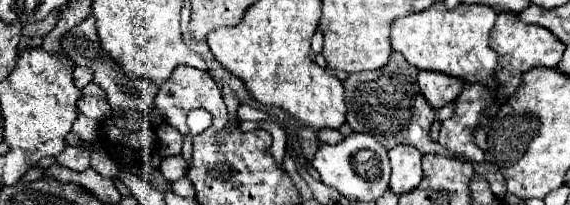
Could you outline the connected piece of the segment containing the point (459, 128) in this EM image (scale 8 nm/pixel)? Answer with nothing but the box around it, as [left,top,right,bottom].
[439,85,499,163]

